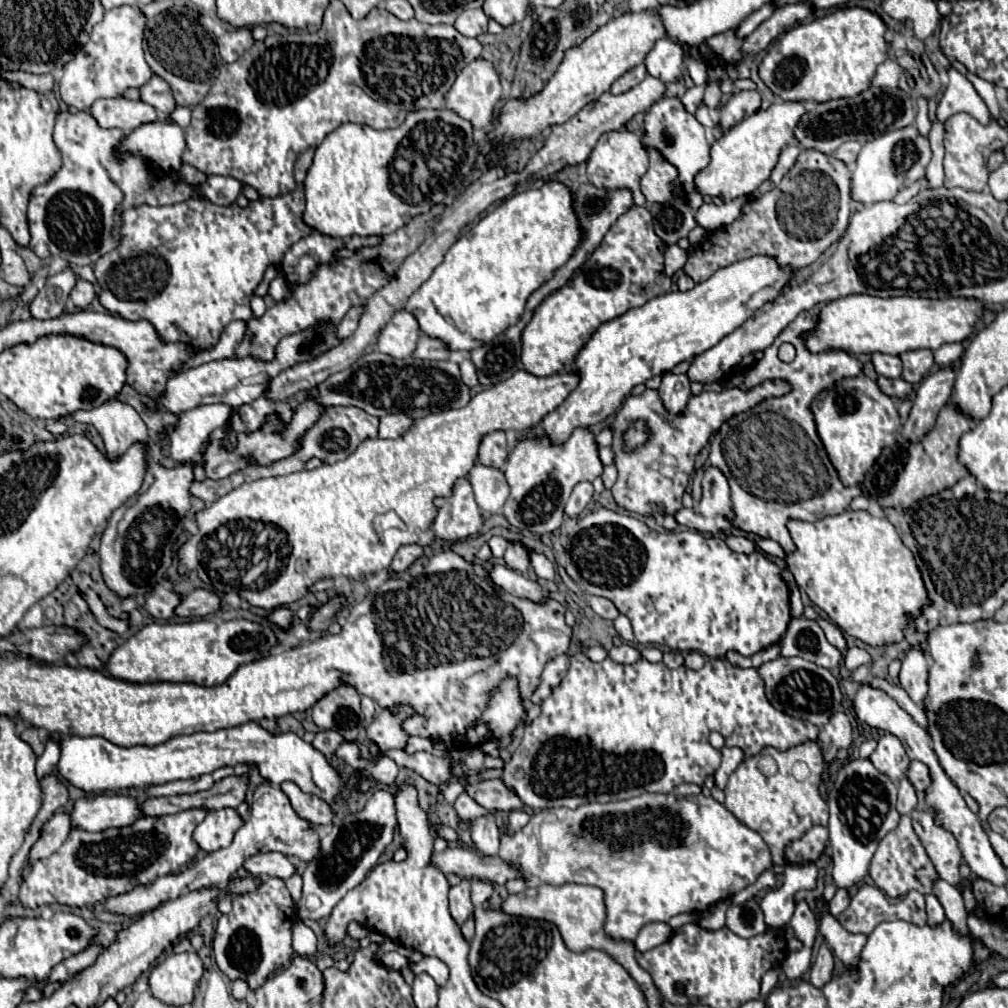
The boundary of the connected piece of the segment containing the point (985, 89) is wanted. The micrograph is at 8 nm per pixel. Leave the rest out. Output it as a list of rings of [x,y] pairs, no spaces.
[[[953,61],[953,67],[955,67],[957,71],[961,71],[961,73],[973,83],[973,87],[977,89],[977,93],[981,95],[981,99],[987,103],[987,107],[989,107],[989,111],[991,111],[991,117],[993,117],[1001,127],[1005,127],[1007,121],[1003,121],[1003,117],[1001,117],[1001,111],[999,111],[999,105],[997,105],[997,97],[995,97],[995,93],[993,93],[993,85],[987,83],[985,79],[981,79],[981,77],[977,77],[977,75],[965,71],[965,67],[963,67],[961,63],[957,63],[957,61]]]

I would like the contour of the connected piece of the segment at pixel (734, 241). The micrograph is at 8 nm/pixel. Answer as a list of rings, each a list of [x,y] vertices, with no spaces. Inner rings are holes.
[[[811,149],[801,151],[795,167],[775,189],[759,199],[749,201],[741,209],[739,219],[723,227],[723,233],[719,231],[709,235],[689,253],[685,273],[695,283],[701,283],[709,279],[717,269],[753,255],[771,255],[779,261],[779,265],[795,271],[809,267],[833,241],[839,239],[839,235],[845,233],[851,203],[849,189],[851,171],[843,161]],[[841,203],[845,203],[845,209]],[[835,227],[839,227],[839,233],[831,233]]]

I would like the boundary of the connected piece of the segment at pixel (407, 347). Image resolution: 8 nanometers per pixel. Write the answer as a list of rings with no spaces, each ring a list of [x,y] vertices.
[[[399,311],[393,315],[393,319],[387,323],[387,327],[381,331],[377,349],[395,359],[409,357],[409,355],[413,355],[413,351],[417,347],[419,335],[421,335],[421,331],[419,331],[417,319],[407,311]]]

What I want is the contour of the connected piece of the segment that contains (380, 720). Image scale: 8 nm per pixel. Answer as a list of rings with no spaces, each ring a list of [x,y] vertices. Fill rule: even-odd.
[[[399,707],[399,715],[393,715],[391,709],[383,709],[379,713],[379,717],[373,719],[373,723],[365,729],[365,741],[359,745],[361,747],[361,755],[365,759],[373,759],[369,755],[367,743],[375,741],[379,745],[381,751],[387,749],[403,749],[407,743],[407,733],[401,729],[401,721],[405,717],[409,717],[413,711],[409,707]]]

